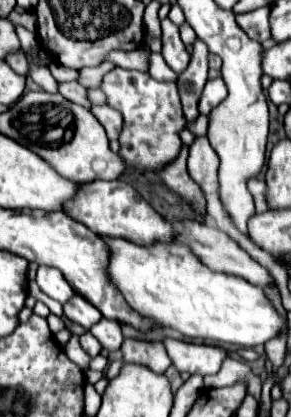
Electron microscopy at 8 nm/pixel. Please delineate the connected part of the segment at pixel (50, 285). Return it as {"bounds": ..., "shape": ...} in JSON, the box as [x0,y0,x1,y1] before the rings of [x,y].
{"bounds":[36,266,74,304],"shape":[[[40,266],[40,268],[38,268],[38,274],[36,274],[36,282],[38,282],[38,288],[40,288],[46,296],[58,300],[60,304],[68,302],[70,296],[74,296],[72,286],[66,282],[66,278],[62,276],[62,272],[56,270],[56,268]]]}

